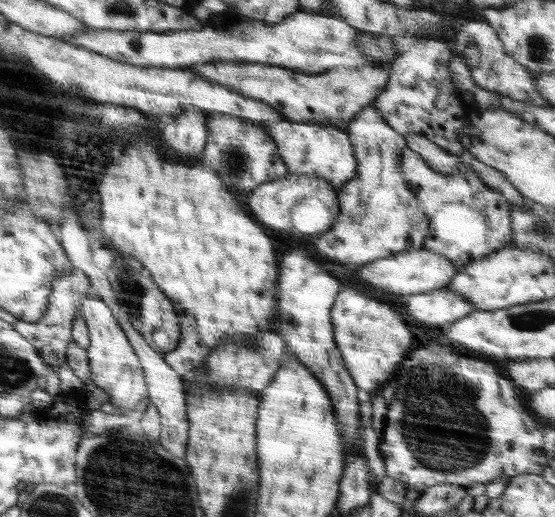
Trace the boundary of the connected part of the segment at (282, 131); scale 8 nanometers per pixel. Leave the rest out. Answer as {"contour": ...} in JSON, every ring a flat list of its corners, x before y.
{"contour":[[288,119,262,121,261,125,276,142,280,159,284,160,288,174,316,174,330,182,336,190,356,177,358,162,346,132,324,123,290,122]]}

